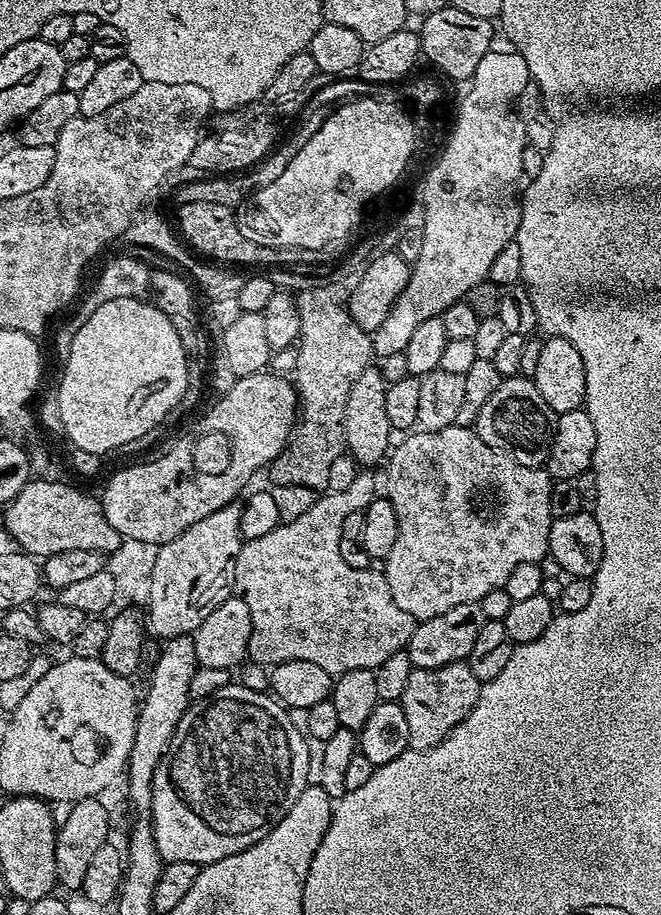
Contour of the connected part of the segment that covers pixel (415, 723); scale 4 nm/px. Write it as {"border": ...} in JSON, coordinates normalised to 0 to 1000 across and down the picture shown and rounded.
{"border":[[[707,723],[676,726],[661,730],[625,730],[620,745],[605,760],[602,768],[614,780],[614,790],[620,797],[623,817],[655,817],[669,811],[687,793],[693,793],[717,776],[726,762],[729,744],[717,741]]]}

